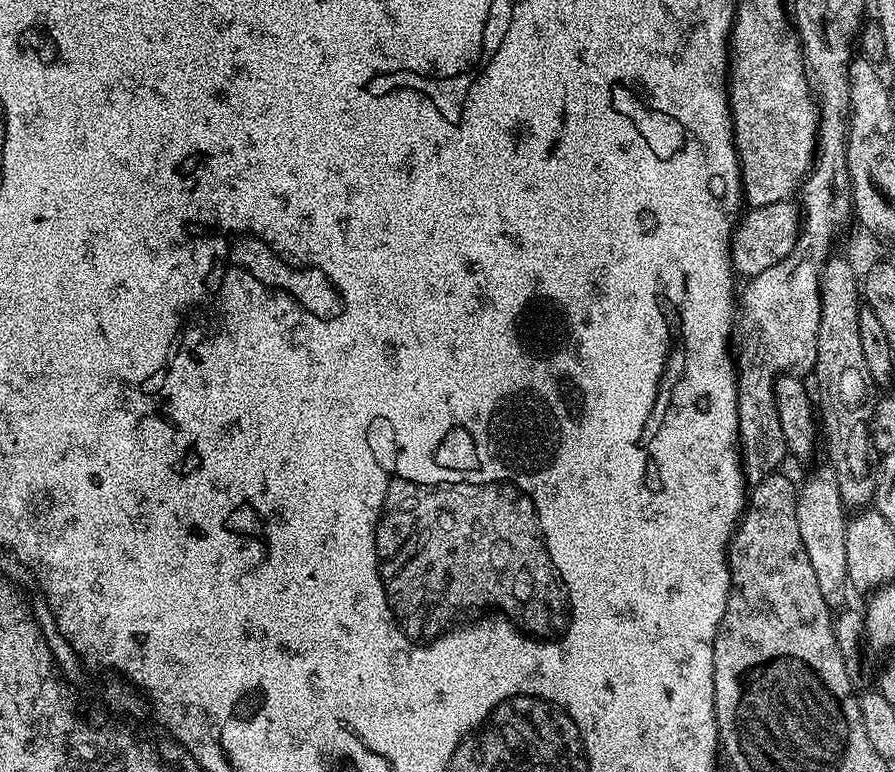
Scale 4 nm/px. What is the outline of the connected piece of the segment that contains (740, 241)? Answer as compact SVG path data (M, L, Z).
M779 200L767 206L751 207L740 218L730 240L733 271L737 275L744 275L744 278L752 279L782 262L793 252L801 223L801 209L792 200Z

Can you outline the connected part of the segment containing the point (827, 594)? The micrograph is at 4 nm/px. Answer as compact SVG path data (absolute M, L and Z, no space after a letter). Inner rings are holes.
M831 466L823 467L814 469L805 478L804 484L802 480L799 485L796 498L798 534L802 534L802 546L806 546L810 566L814 566L814 575L818 578L818 590L822 590L822 598L829 606L840 606L845 603L844 584L846 588L849 583L846 562L846 526L849 517L844 516L846 505L840 497L838 478L834 470Z

